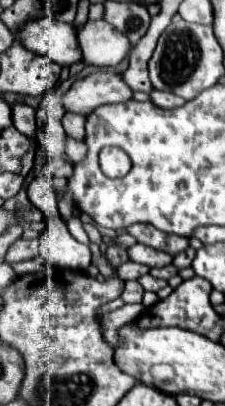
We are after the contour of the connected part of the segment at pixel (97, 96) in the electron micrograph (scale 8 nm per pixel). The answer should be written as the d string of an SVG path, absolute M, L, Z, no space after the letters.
M96 72L72 84L64 94L62 104L70 112L88 116L94 108L102 104L126 102L132 98L132 90L122 82L120 74L114 72Z

